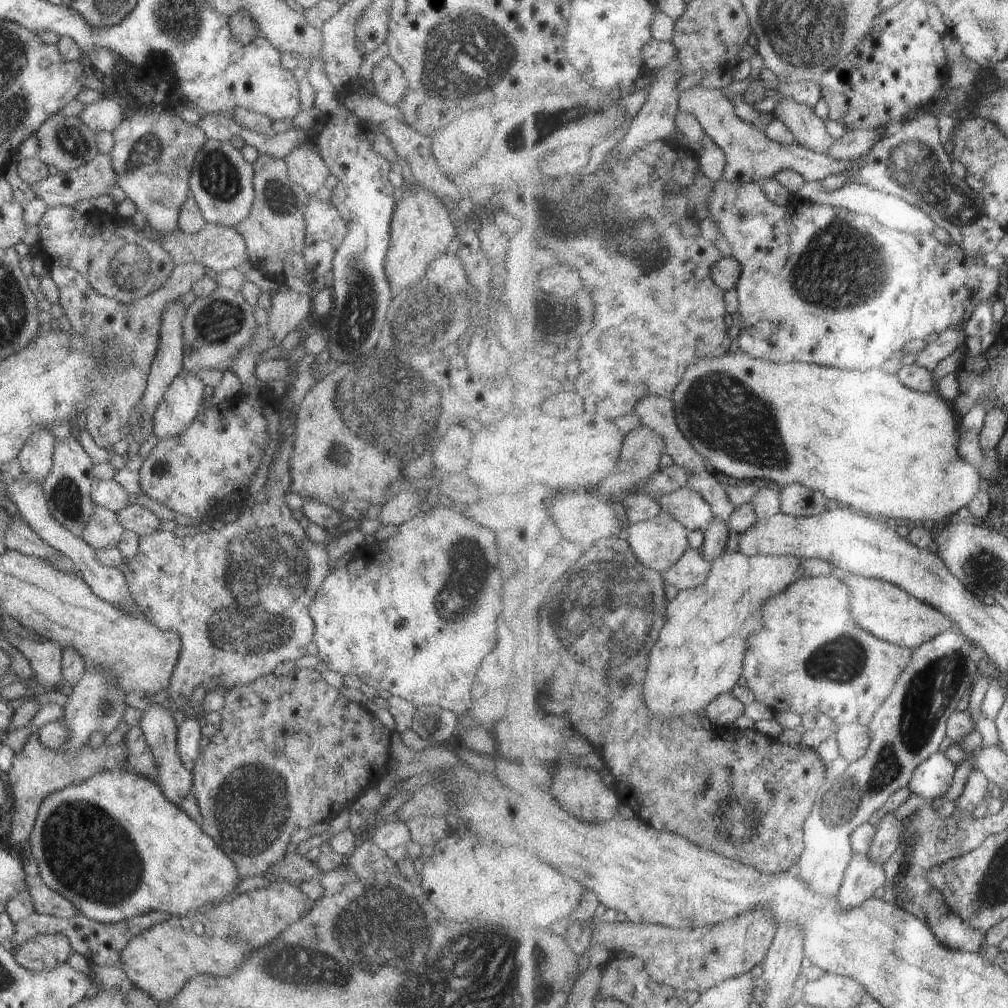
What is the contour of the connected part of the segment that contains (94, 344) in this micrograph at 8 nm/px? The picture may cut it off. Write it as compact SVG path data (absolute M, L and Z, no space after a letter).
M202 264L175 266L166 284L150 296L122 304L100 296L86 278L73 268L51 267L49 274L58 287L58 304L63 308L71 328L90 340L86 352L96 360L85 372L86 380L92 382L92 400L84 410L86 430L97 446L113 449L118 441L130 440L132 436L130 414L134 404L138 404L144 396L149 370L158 350L162 312L172 300L192 290L200 278L212 275L206 272Z

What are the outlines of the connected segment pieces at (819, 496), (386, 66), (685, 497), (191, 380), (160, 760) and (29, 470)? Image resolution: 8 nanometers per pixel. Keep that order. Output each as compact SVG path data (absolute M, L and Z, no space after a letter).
M796 483L781 488L782 512L795 517L811 517L822 514L828 507L828 498L820 491L813 491Z
M388 55L378 62L372 74L373 94L386 104L399 107L408 88L400 66Z
M686 485L684 486L684 488L680 488L680 490L676 490L676 492L666 494L666 496L660 496L660 498L656 498L656 496L652 496L652 494L648 494L648 496L651 496L652 498L654 498L654 500L659 500L660 506L662 506L662 510L668 510L668 512L672 512L672 516L674 516L674 518L676 518L678 522L682 522L682 524L684 524L684 526L686 526L688 530L704 530L705 531L705 530L708 530L708 528L710 528L710 524L714 522L714 516L716 516L716 513L714 512L712 505L704 498L704 496L702 496L702 494L700 494L700 492L698 492L698 490L694 490L692 486Z
M183 369L170 382L156 410L153 432L158 439L178 436L201 411L205 384L196 371Z
M151 699L150 706L142 711L142 720L140 720L144 738L150 746L150 752L154 756L159 776L156 780L162 794L176 806L188 796L192 787L191 769L180 760L177 752L177 722L172 717L172 713L164 708L163 704L154 703Z
M42 426L42 430L34 432L30 440L17 453L16 457L20 460L20 466L28 474L30 480L43 482L52 470L55 442L52 431Z

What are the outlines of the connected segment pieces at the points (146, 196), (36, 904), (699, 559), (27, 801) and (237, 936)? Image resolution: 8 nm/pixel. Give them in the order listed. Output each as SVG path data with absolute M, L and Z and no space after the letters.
M171 109L139 110L131 113L122 122L120 128L114 130L114 148L109 153L112 156L114 170L118 172L118 185L126 193L126 196L137 206L138 212L146 218L146 228L152 236L164 238L174 232L178 232L178 216L180 210L188 198L189 178L192 172L194 158L202 150L207 137L198 125L191 125L183 121L179 114L173 114Z
M39 875L26 877L28 880L27 904L30 911L36 911L38 914L44 914L48 918L57 916L60 918L74 918L80 915L78 908L66 900L64 896L48 888Z
M688 549L680 562L666 572L667 582L680 591L690 590L708 582L712 561L706 560L700 550Z
M38 730L32 736L28 736L24 748L18 754L14 754L12 768L7 772L7 785L12 788L14 799L12 805L14 814L11 818L11 831L8 835L13 853L18 853L22 844L23 848L27 848L28 838L30 838L38 809L46 796L50 796L54 792L60 792L64 788L68 788L70 784L80 784L82 780L87 781L88 778L98 774L98 772L124 769L134 773L134 768L126 768L126 764L128 764L126 750L128 750L128 746L126 746L126 740L123 739L122 742L117 744L101 744L99 748L92 748L87 743L80 750L60 752L60 750L52 750L52 748L44 746L38 740Z
M272 879L270 886L240 894L231 902L223 900L220 906L214 906L208 912L192 914L188 918L186 916L170 917L162 924L150 930L144 930L140 936L135 936L134 940L128 942L126 948L122 950L122 956L120 956L122 970L137 988L144 990L147 994L152 994L160 1002L168 1002L196 974L226 976L234 972L234 968L244 960L248 952L264 946L278 934L284 934L292 924L300 922L306 914L310 914L314 904L316 902L302 893L297 885L284 880Z

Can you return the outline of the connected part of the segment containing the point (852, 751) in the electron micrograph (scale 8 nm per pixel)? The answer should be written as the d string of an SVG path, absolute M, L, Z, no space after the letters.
M845 724L836 734L840 754L850 764L860 760L871 745L870 728L863 724Z

